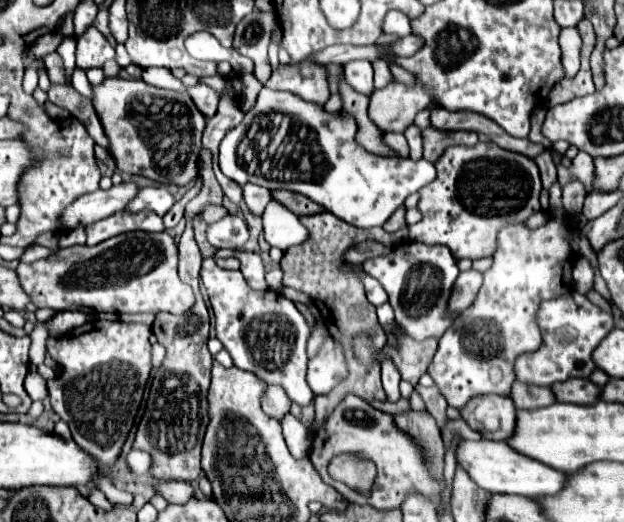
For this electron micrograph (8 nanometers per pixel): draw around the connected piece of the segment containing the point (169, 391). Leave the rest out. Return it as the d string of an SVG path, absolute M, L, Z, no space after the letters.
M203 148L201 150L201 170L203 178L201 192L187 204L185 218L187 228L179 242L179 278L187 280L187 284L195 290L195 306L181 314L157 314L153 322L153 334L157 336L159 344L165 346L167 354L159 370L153 370L151 374L151 388L149 398L145 406L145 414L137 426L135 450L143 450L151 454L151 476L157 480L183 480L193 482L201 474L199 458L201 458L201 442L203 434L209 422L207 414L207 390L211 382L211 362L213 356L207 350L207 338L209 338L209 312L205 306L205 300L199 292L199 270L201 270L201 252L195 244L193 230L191 230L191 218L206 204L222 205L224 193L213 174L211 166L211 154Z

